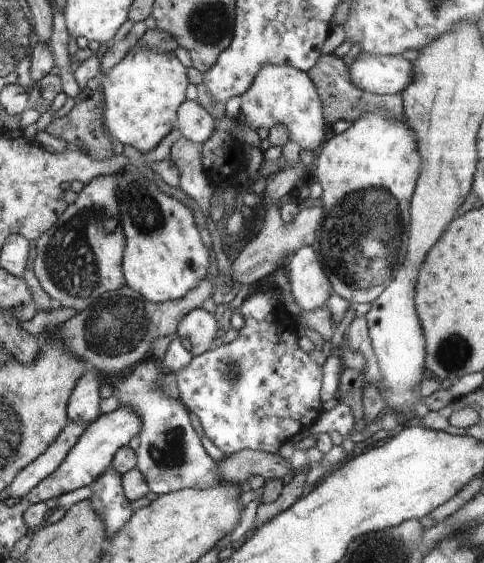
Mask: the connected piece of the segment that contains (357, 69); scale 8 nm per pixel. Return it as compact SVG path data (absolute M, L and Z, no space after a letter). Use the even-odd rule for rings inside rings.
M358 55L349 67L349 73L352 81L363 91L396 95L401 94L412 82L413 66L403 55Z

